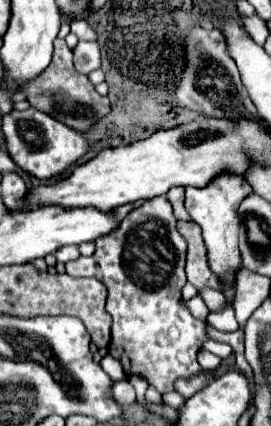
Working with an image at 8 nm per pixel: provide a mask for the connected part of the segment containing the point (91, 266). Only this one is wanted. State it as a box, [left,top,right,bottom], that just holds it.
[65,195,207,395]

